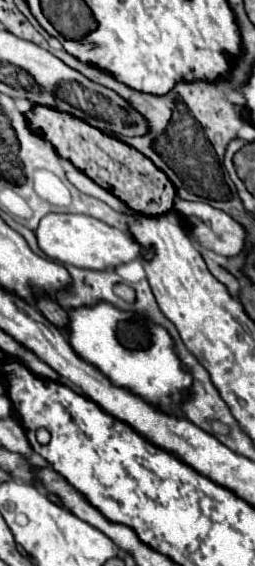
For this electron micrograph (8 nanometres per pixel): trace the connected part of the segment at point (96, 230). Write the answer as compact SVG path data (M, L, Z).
M46 214L40 220L34 234L40 250L50 260L60 264L72 264L90 270L106 270L110 266L116 268L138 258L138 244L132 236L84 214Z

